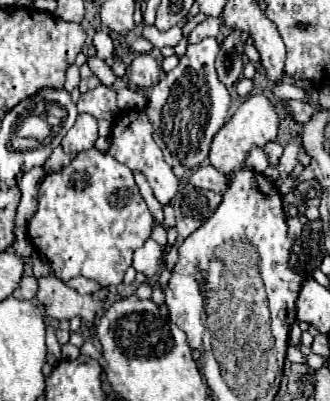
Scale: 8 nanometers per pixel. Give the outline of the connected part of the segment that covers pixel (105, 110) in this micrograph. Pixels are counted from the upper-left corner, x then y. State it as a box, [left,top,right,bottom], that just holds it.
[78,85,118,121]

